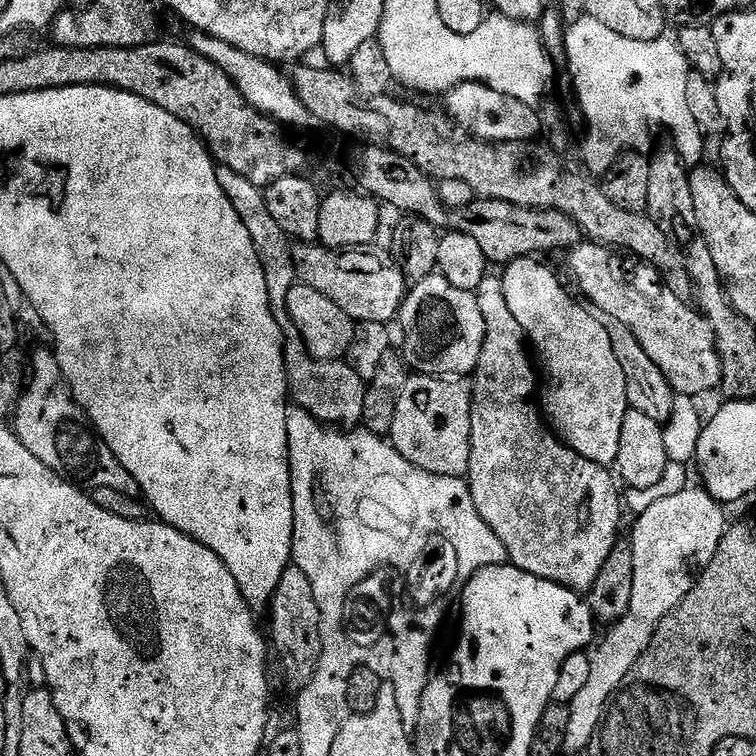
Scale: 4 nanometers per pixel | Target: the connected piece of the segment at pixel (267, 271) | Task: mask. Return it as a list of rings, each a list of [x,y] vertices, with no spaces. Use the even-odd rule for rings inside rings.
[[[224,165],[217,167],[216,177],[223,193],[227,196],[227,200],[234,206],[235,212],[250,234],[251,241],[254,242],[255,253],[258,254],[258,260],[265,275],[267,293],[271,296],[274,294],[290,296],[297,283],[296,268],[293,266],[291,251],[292,242],[271,217],[270,210],[266,207],[263,191]],[[280,284],[284,284],[284,288],[280,288]]]

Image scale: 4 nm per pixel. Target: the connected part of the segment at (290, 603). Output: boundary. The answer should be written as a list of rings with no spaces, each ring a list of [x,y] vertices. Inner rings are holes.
[[[295,566],[284,571],[282,582],[275,596],[270,601],[272,617],[268,620],[267,631],[276,635],[280,648],[288,652],[284,656],[284,672],[296,690],[303,689],[312,680],[320,661],[320,611],[314,596],[314,586],[310,586],[310,578],[302,574]]]

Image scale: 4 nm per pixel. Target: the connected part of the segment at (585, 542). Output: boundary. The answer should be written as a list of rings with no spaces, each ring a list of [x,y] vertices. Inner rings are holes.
[[[495,274],[485,276],[476,297],[486,322],[486,334],[480,361],[471,381],[472,433],[466,479],[474,506],[486,526],[498,534],[502,546],[506,546],[509,561],[516,567],[543,580],[571,588],[573,592],[587,593],[594,586],[594,578],[598,578],[598,570],[606,566],[606,558],[621,535],[622,492],[616,489],[617,477],[605,465],[579,456],[550,431],[538,407],[538,372],[522,326],[518,326],[518,318],[514,318],[514,314],[510,314],[510,306],[506,306],[503,279]]]

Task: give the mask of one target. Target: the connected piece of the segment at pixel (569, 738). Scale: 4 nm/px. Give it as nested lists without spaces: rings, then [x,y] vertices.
[[[689,486],[682,490],[682,494],[673,494],[671,498],[662,498],[662,502],[654,502],[650,510],[635,517],[636,529],[630,535],[634,550],[634,590],[630,593],[626,614],[605,631],[608,633],[604,641],[600,645],[597,643],[596,652],[591,653],[586,687],[568,705],[570,726],[566,729],[565,753],[580,752],[583,748],[585,751],[595,740],[604,720],[604,711],[608,709],[608,702],[618,686],[626,674],[630,674],[634,662],[638,662],[640,655],[650,646],[660,623],[692,589],[698,565],[703,560],[714,558],[726,527],[723,511],[725,509],[720,501],[705,492],[703,487]]]

